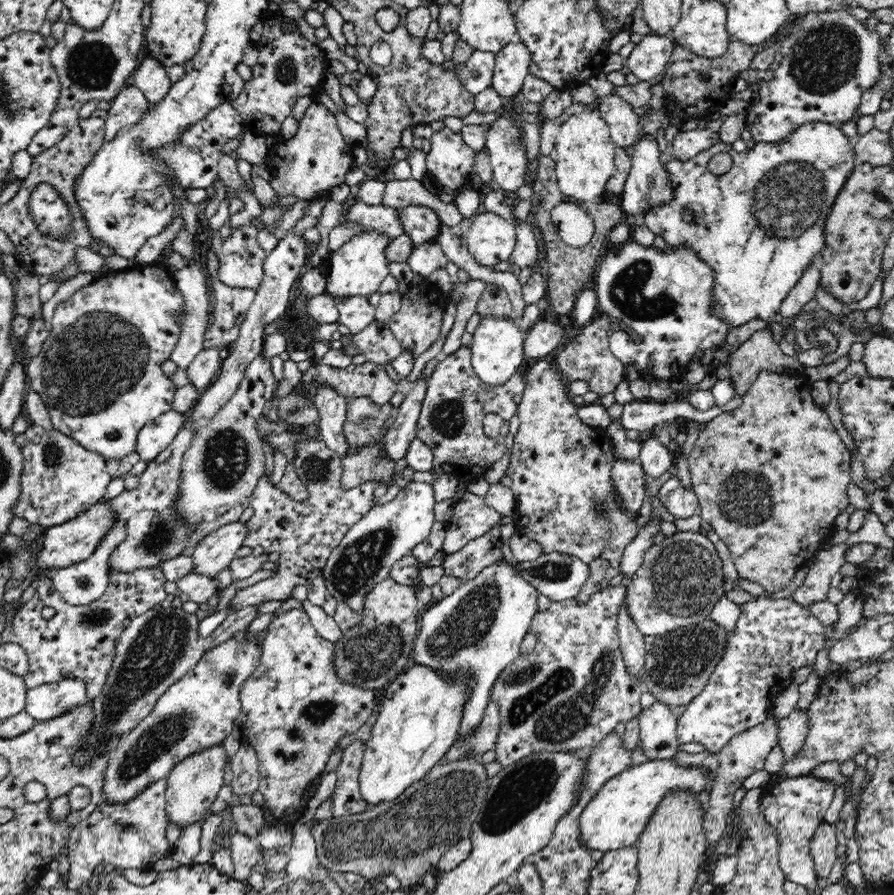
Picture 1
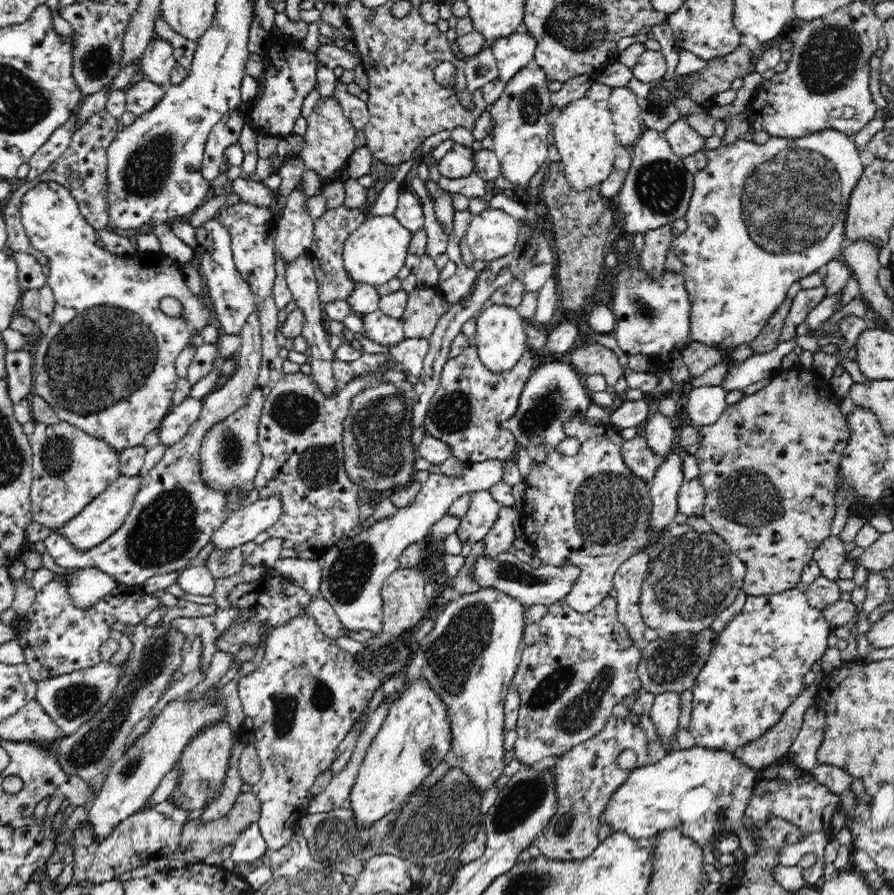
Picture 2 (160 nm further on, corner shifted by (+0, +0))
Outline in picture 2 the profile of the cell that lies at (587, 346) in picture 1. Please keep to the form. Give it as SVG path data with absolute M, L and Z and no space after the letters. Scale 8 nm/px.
M600 343L585 347L577 345L570 354L570 363L582 376L602 375L607 385L613 387L623 376L623 366L616 353Z

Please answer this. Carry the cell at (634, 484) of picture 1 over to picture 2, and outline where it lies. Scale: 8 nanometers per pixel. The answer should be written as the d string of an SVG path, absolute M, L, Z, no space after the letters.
M639 431L634 438L623 443L622 452L624 462L633 470L633 473L651 482L663 457L648 447L646 436Z

